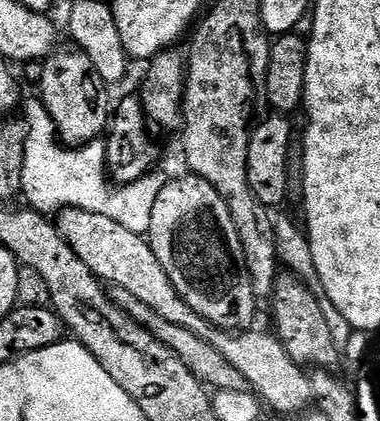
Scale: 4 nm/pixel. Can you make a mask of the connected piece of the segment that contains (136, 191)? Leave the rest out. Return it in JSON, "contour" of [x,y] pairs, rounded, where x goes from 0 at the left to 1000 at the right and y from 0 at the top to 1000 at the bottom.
{"contour":[[[116,295],[105,309],[84,306],[71,330],[58,468],[71,470],[68,487],[79,496],[97,499],[116,513],[134,513],[179,494],[224,499],[247,511],[282,513],[339,551],[384,558],[397,542],[403,494],[437,442],[437,418],[408,404],[350,437],[292,444],[284,420],[271,418],[263,432],[247,423],[250,404],[271,416],[284,411],[282,340],[274,330],[250,330],[229,347],[189,352],[155,335],[142,299]]]}

